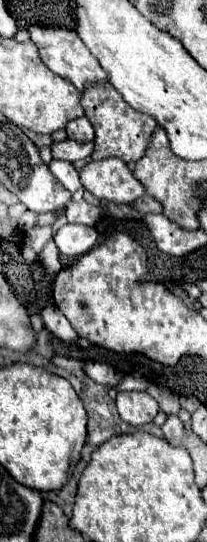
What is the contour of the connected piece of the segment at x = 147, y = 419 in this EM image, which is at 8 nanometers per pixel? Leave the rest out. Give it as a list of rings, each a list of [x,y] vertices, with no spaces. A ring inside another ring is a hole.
[[[119,391],[115,403],[121,419],[129,425],[151,423],[159,413],[157,401],[147,391]]]

